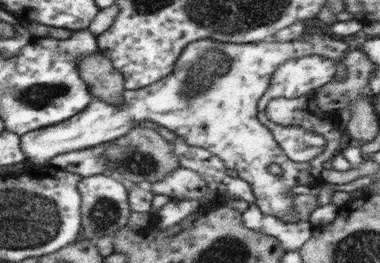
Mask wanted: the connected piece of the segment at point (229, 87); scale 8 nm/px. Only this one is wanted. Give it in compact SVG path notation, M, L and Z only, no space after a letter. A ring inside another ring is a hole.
M314 30L307 34L306 40L285 43L271 43L267 39L255 43L221 43L203 38L189 43L183 49L169 75L138 90L125 90L121 104L93 99L73 118L24 133L20 136L20 146L28 161L45 164L59 154L105 145L113 139L123 137L141 121L151 121L173 131L187 145L207 149L229 169L236 169L251 186L256 197L256 206L263 215L275 216L287 224L295 223L300 220L297 212L293 211L294 196L291 189L298 185L322 183L323 162L342 149L348 139L342 129L337 131L331 112L313 115L313 131L324 137L325 149L306 163L289 160L271 130L259 121L259 98L269 88L273 72L285 60L313 54L329 57L335 60L337 73L334 77L337 81L347 74L343 59L351 50L346 42L332 39L323 33L315 33ZM269 165L279 165L283 177L269 172Z

